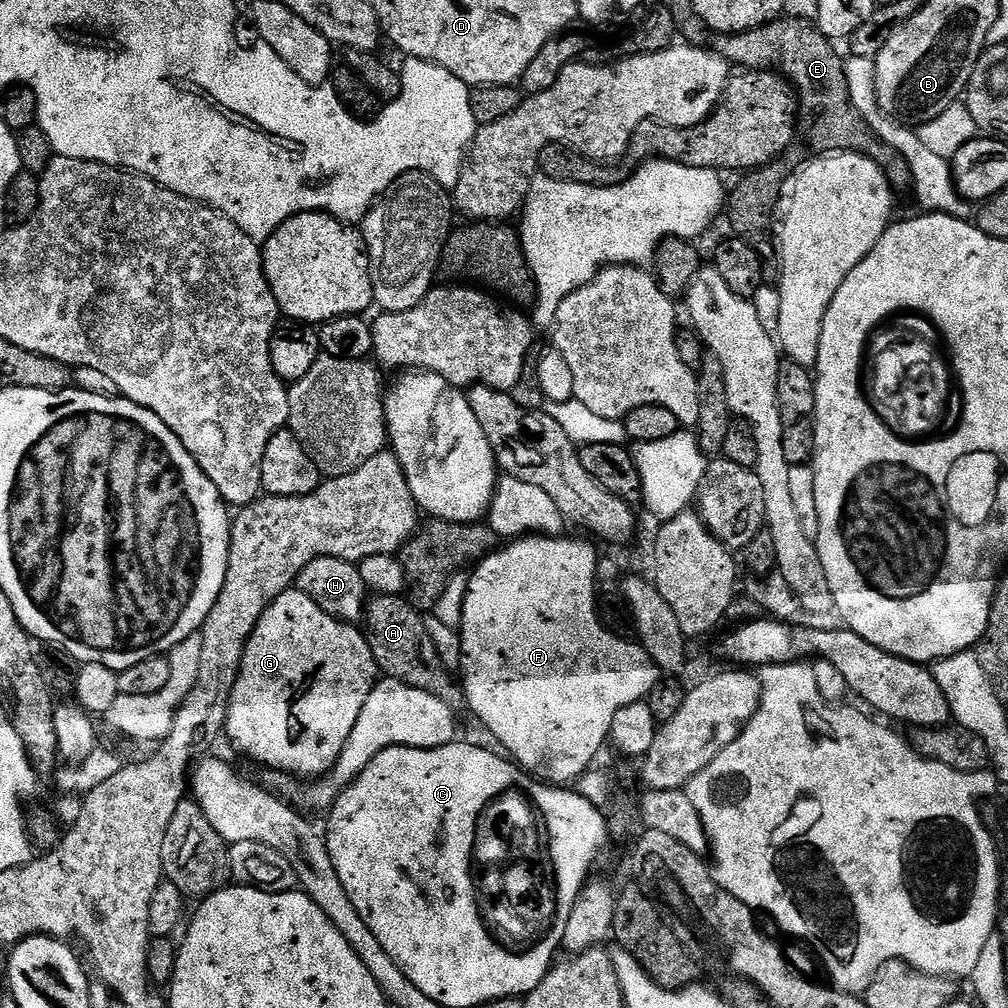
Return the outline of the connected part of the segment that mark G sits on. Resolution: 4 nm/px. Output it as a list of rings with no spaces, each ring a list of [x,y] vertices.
[[[295,590],[282,593],[265,610],[246,642],[224,723],[229,742],[246,759],[292,776],[323,778],[331,772],[346,738],[350,738],[350,730],[354,730],[354,722],[358,722],[358,714],[362,714],[362,706],[366,706],[366,698],[370,698],[378,682],[367,635],[358,629],[326,614],[318,602]]]

